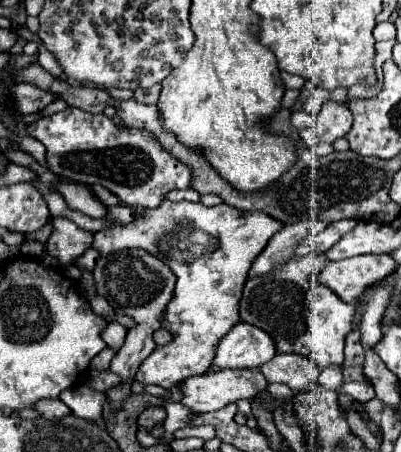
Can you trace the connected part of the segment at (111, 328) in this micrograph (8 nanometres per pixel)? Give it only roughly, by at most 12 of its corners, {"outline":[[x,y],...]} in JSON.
{"outline":[[116,320],[102,330],[108,348],[118,350],[124,344],[126,330]]}

